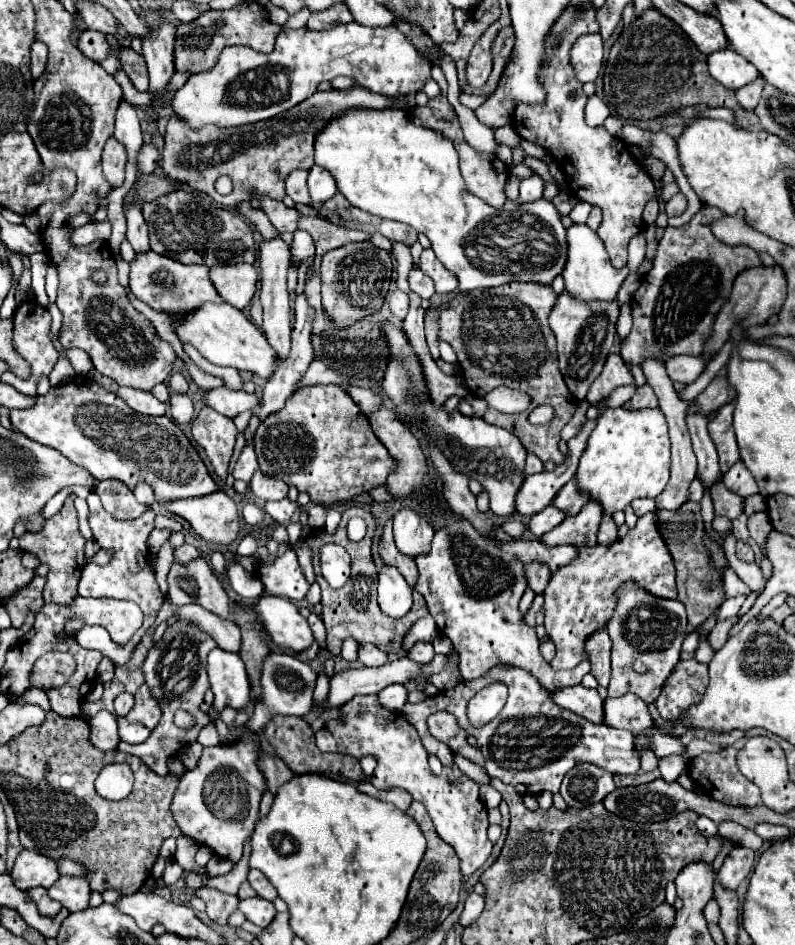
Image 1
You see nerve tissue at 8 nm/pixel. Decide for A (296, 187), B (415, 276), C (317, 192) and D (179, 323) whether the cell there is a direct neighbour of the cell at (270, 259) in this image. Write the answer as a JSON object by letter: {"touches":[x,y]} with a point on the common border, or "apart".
{"A":"apart","B":"apart","C":"apart","D":{"touches":[269,344]}}

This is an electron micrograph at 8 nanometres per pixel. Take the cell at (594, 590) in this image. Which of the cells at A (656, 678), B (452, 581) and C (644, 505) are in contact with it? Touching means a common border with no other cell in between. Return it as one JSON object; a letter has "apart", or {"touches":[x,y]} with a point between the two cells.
{"A":{"touches":[638,586]},"B":{"touches":[565,669]},"C":{"touches":[646,513]}}

